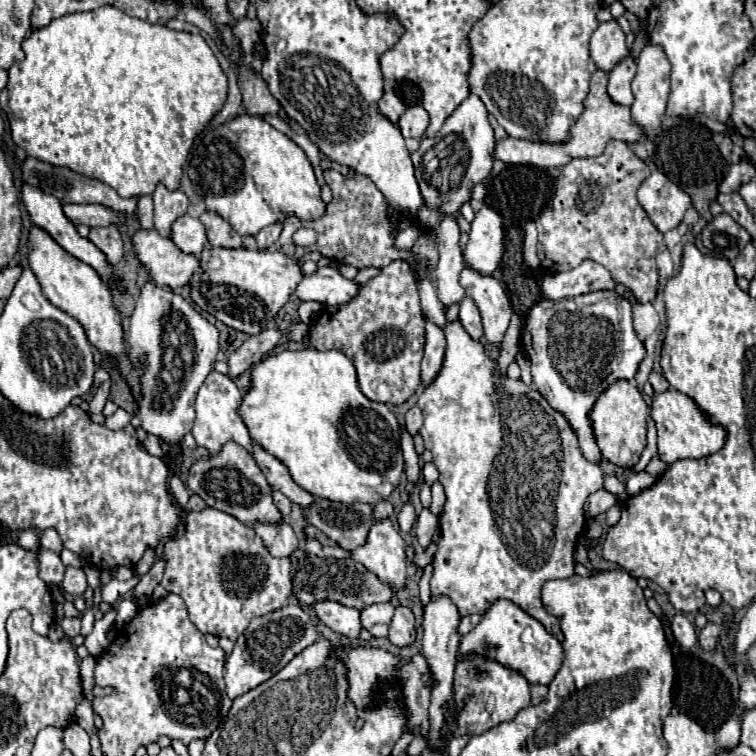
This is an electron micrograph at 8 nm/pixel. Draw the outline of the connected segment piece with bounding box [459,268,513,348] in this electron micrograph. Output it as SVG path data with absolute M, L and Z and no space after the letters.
M465 268L459 278L467 296L475 300L483 318L483 336L495 348L501 348L503 336L511 320L511 304L503 286L493 276L481 276L471 268Z

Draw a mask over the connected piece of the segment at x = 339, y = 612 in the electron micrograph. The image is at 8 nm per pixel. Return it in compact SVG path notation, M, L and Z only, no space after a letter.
M325 600L325 602L315 604L315 614L333 632L343 634L343 636L353 638L353 640L359 638L359 632L363 626L361 626L357 608L347 608L347 606L341 606L337 602Z

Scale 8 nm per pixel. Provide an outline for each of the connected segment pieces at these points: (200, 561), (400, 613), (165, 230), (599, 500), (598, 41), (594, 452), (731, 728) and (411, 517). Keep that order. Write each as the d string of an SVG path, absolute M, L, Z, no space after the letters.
M205 508L201 512L189 512L185 516L185 524L177 536L167 540L163 558L167 560L167 568L161 580L161 586L167 592L179 594L189 610L191 622L203 632L213 636L227 636L237 640L239 634L247 628L253 618L265 616L273 610L279 610L291 598L291 562L289 558L271 556L261 538L247 526L235 520L233 516L219 512L215 508Z
M397 606L389 628L389 640L397 648L407 648L415 642L415 618L407 606Z
M159 184L153 192L153 200L155 200L155 216L153 216L155 230L167 238L171 232L171 224L187 212L189 198L181 190L171 192L163 184Z
M597 490L593 492L589 498L587 498L587 504L585 504L585 516L587 518L595 518L599 514L603 514L607 508L615 506L617 504L617 498L613 494L609 494L607 490Z
M615 20L603 22L593 32L589 52L591 52L591 60L595 62L595 66L603 72L611 72L611 68L615 68L615 64L619 64L623 56L629 56L625 34Z
M601 292L599 302L591 304L589 300L591 300L589 294L581 296L581 300L575 300L575 298L563 298L557 302L539 300L527 314L527 320L523 326L523 336L521 336L521 350L531 360L531 376L533 376L537 390L541 392L541 396L551 404L551 408L555 408L557 412L567 416L571 428L577 432L579 448L581 448L583 456L591 462L601 462L601 452L595 444L587 414L593 408L593 402L597 400L597 396L609 384L613 384L619 378L631 380L635 376L637 366L645 356L645 348L639 338L637 338L637 344L631 344L631 346L623 344L621 322L623 320L631 322L631 304L623 296L619 296L617 292Z
M741 714L729 718L729 720L717 730L719 748L733 748L733 746L739 744L739 720L741 720Z
M405 502L405 504L401 506L399 514L397 514L397 522L399 522L399 528L401 528L403 532L409 532L409 530L413 528L415 520L417 520L417 514L415 514L413 506L411 506L409 502Z

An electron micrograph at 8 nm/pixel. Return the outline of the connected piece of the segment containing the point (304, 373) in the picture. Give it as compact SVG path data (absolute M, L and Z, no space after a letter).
M309 346L305 350L283 350L267 356L251 370L251 386L243 394L239 416L243 418L251 440L281 460L289 468L291 478L315 498L347 504L377 504L393 492L403 474L399 422L395 414L385 404L371 402L363 396L353 362L339 350L321 352Z

